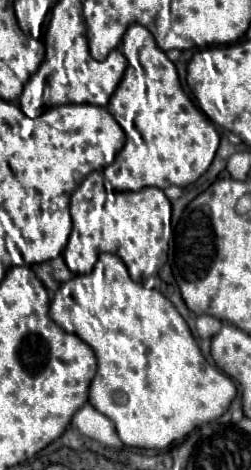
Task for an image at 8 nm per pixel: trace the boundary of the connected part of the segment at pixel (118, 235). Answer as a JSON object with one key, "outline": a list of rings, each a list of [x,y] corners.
{"outline":[[[95,171],[71,194],[71,218],[75,224],[63,252],[65,264],[73,274],[89,274],[97,256],[101,252],[111,252],[125,262],[135,282],[145,282],[167,261],[173,235],[171,217],[171,202],[163,190],[143,188],[137,192],[120,192],[111,188],[101,172]]]}

